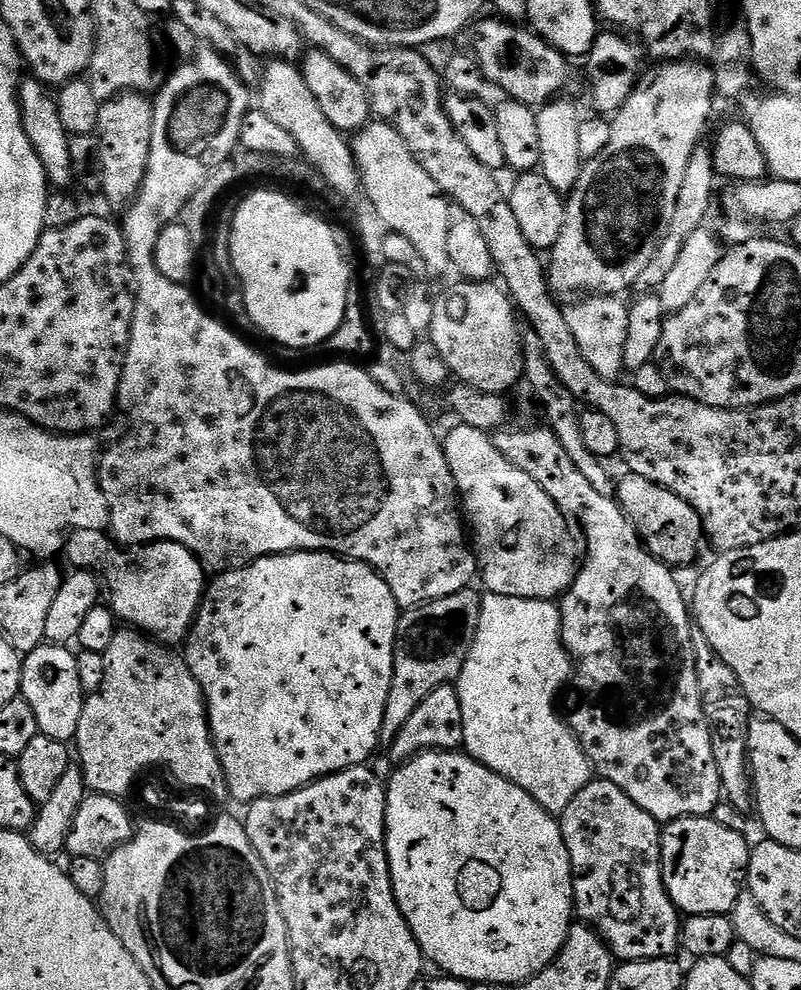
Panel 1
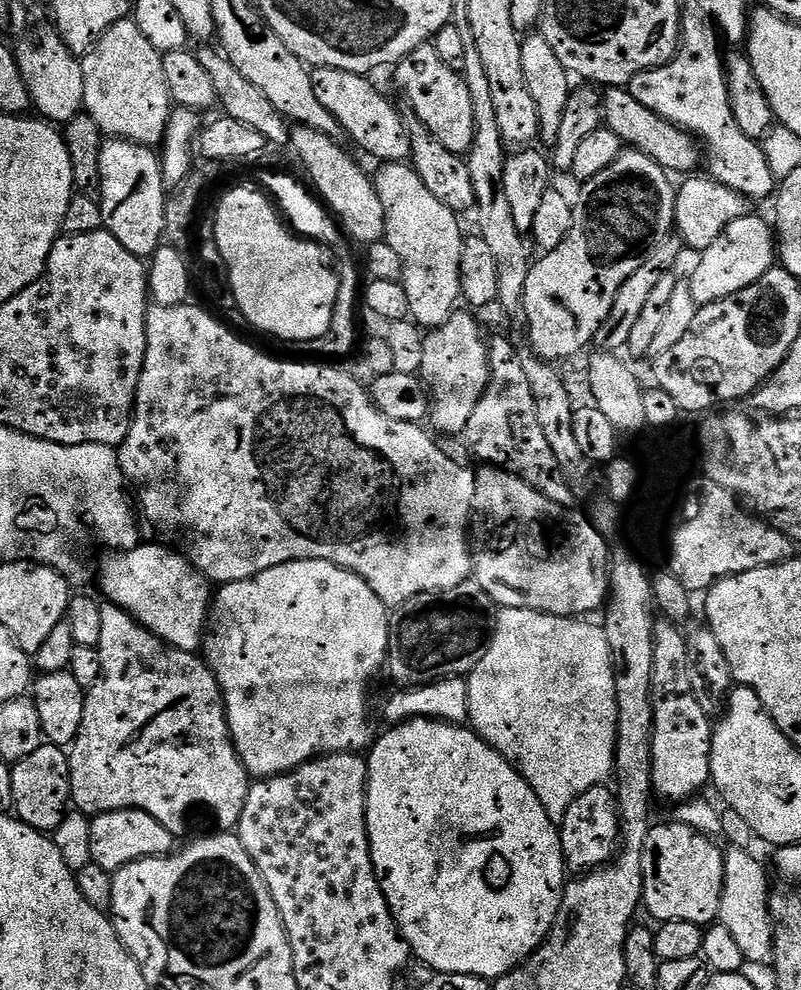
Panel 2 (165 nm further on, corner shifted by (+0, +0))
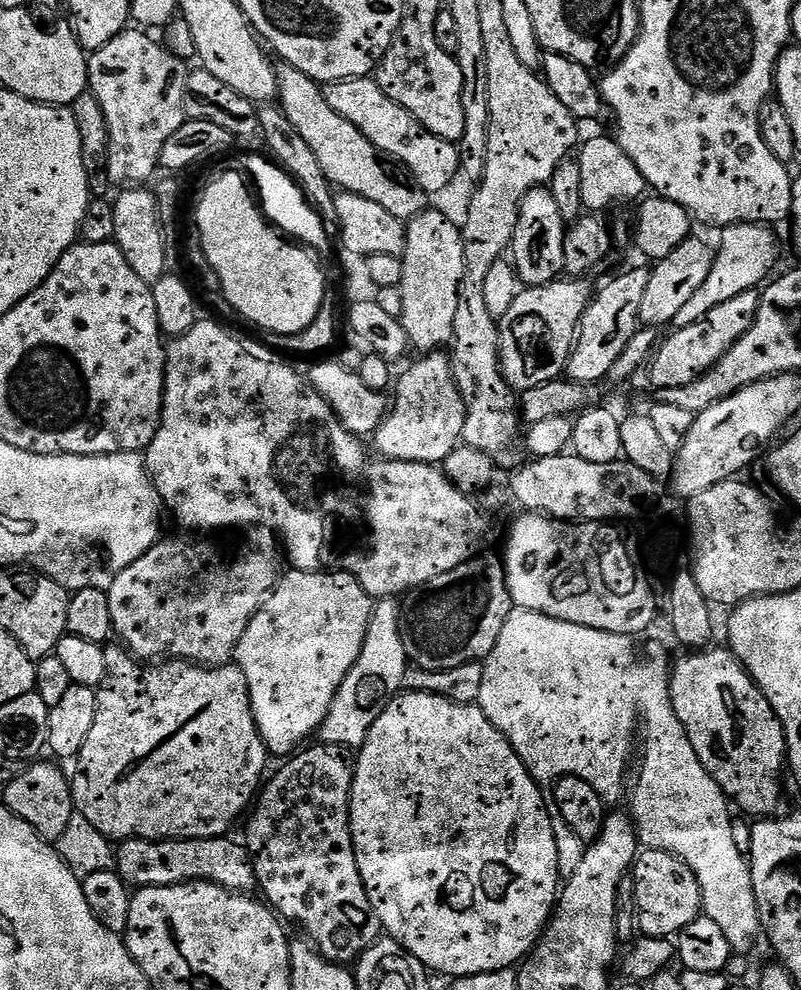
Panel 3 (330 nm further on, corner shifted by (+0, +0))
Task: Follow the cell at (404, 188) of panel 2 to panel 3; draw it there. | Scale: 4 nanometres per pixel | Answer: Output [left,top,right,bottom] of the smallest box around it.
[399,210,464,354]

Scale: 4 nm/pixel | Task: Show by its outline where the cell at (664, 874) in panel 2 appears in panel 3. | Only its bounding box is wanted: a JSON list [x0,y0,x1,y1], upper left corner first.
[630,848,701,937]

